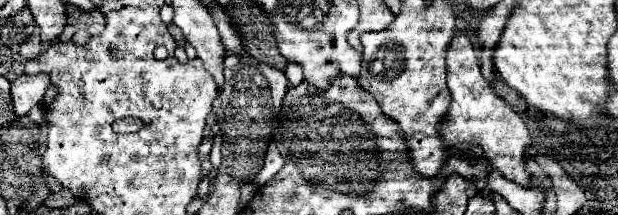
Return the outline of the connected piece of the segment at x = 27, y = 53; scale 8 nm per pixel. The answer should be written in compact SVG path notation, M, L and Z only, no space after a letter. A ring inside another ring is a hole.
M30 38L26 44L20 46L20 56L26 60L34 60L42 54L42 40L40 38Z

